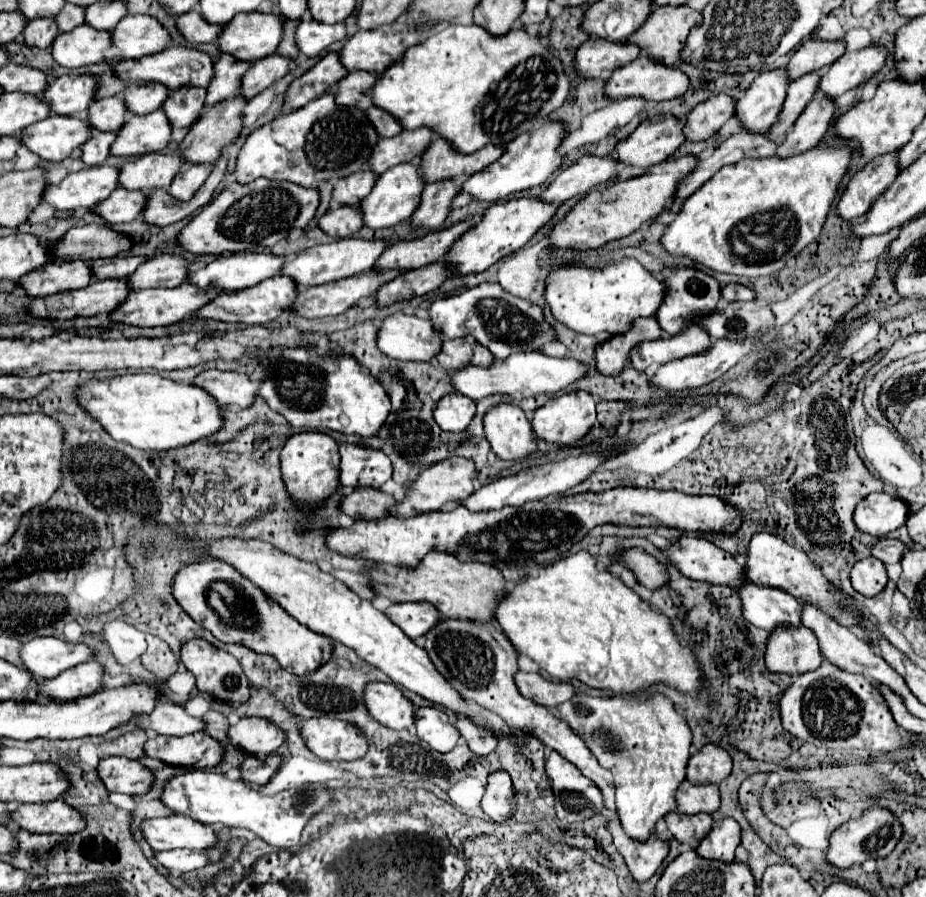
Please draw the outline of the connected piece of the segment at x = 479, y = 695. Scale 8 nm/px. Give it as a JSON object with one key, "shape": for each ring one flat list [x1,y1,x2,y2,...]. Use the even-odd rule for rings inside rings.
{"shape":[[441,617,439,623,425,633,425,651,429,653,429,659,433,661,437,671,451,683,453,689,457,689,465,699,473,699,477,705,487,707,489,711,499,715,511,729,521,729,521,731,533,729,535,737,543,741,543,745,549,745,561,757,575,763,575,767,579,767,581,773,599,787,599,791,603,793,605,809,617,811,611,773,597,763,595,755,567,727,565,721,547,713,547,709,535,705,531,699,519,693,513,681,513,675,517,671,517,653,507,641,507,637,493,623]]}

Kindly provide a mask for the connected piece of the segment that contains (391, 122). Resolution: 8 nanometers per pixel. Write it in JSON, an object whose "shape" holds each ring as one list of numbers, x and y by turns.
{"shape":[[367,109,367,117,371,119,371,123,375,125,377,133,381,137,395,137,401,133,399,129,399,121,395,121,395,117,391,117,391,113,383,113,383,109]]}

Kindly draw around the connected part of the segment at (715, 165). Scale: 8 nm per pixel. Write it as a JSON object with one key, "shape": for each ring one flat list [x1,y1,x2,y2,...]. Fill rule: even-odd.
{"shape":[[741,131,737,135,731,135,713,151,711,157,703,159,695,167,695,171,679,183,671,211,677,211,681,207,681,201,685,197,689,197,691,193,695,193,723,165,733,165,733,163,741,161,743,157,769,157,769,155,777,153,777,147,779,147,779,143,769,137,769,131,763,131,763,133,743,133]]}

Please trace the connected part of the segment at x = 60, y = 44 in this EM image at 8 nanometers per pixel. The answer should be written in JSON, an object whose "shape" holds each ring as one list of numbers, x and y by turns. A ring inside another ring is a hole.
{"shape":[[79,25,73,31,61,33,53,45,53,57,59,65,75,69,105,59,105,51,111,47,111,31,91,29,91,25]]}

